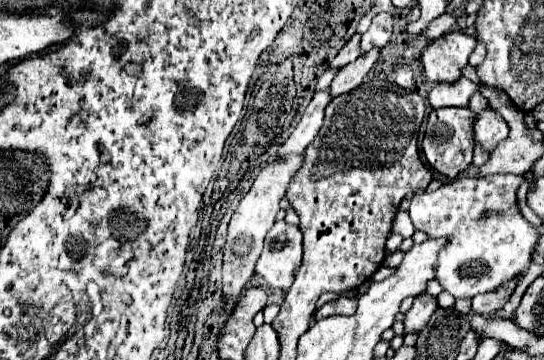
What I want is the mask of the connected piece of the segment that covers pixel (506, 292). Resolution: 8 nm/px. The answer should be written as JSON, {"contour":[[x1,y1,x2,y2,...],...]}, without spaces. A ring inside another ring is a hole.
{"contour":[[512,279,510,283,490,291,490,293,484,293,484,295,476,295,472,299,472,313,478,313,478,315,484,315,484,317,490,317,492,313,496,313,498,309,504,307,504,303,510,299,514,287,516,287,518,279]]}

